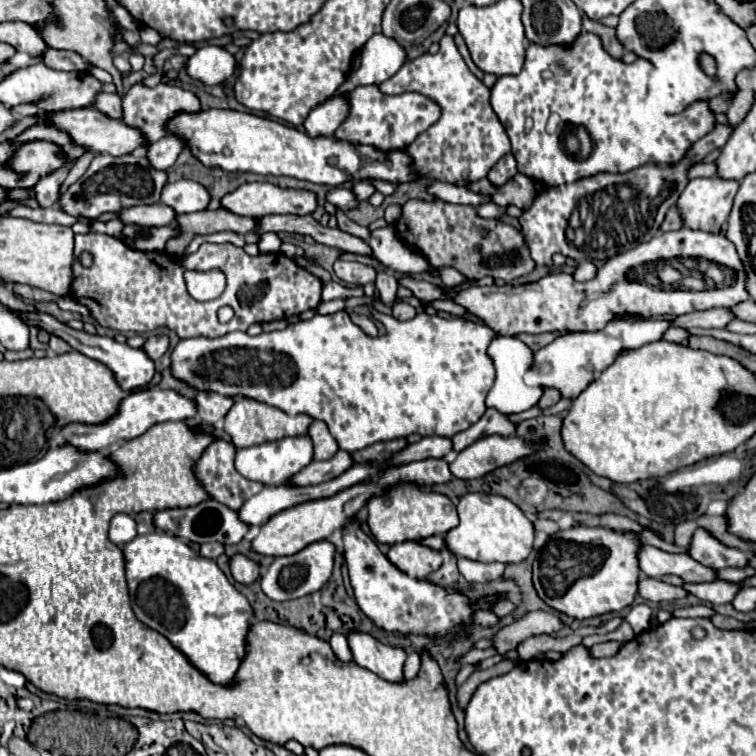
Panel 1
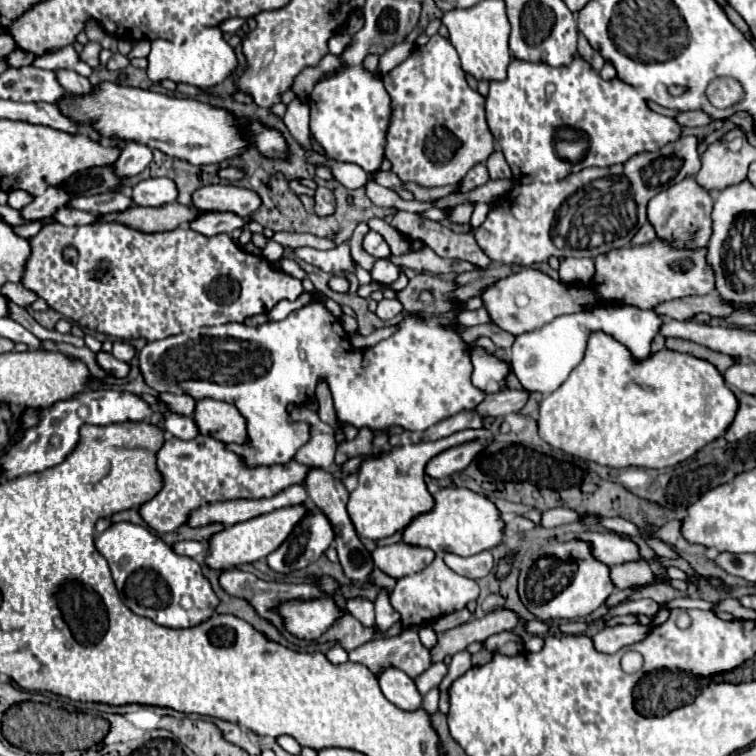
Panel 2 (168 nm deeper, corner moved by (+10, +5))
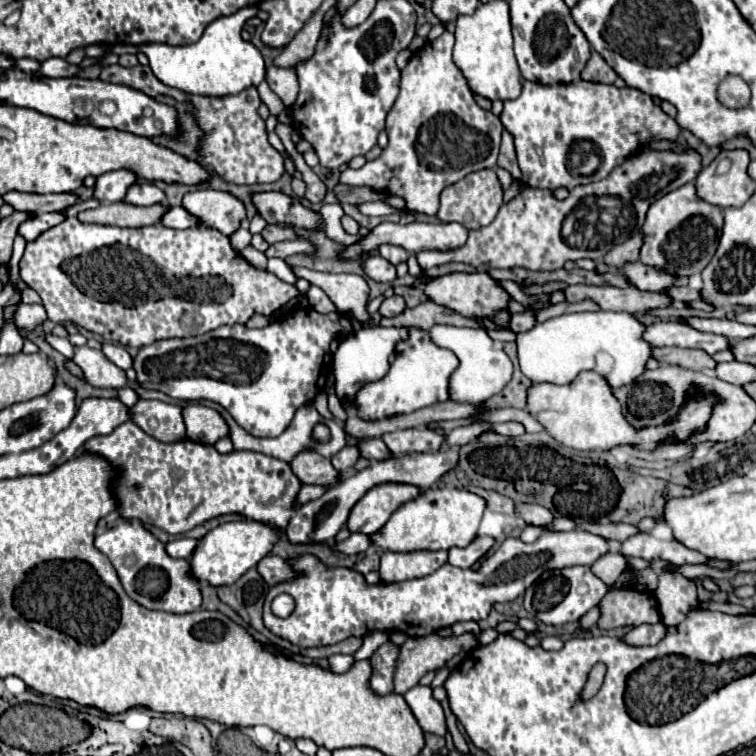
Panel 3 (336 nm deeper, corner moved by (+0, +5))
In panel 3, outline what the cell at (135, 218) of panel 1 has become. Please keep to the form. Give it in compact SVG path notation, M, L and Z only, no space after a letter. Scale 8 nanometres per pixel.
M10 191L4 195L4 201L10 203L16 211L32 211L32 213L48 213L62 211L80 201L74 193L58 193L58 195L36 195L36 193L18 193Z

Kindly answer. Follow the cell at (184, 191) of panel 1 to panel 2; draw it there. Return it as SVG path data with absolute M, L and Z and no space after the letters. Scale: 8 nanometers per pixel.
M154 177L154 179L146 179L140 181L138 185L134 185L132 189L132 201L134 205L140 207L160 207L166 203L176 201L176 185L174 181L166 179L166 177Z

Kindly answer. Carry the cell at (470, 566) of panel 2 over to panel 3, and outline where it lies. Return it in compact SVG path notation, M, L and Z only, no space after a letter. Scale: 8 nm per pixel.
M476 537L468 547L464 549L450 549L448 555L448 563L454 565L454 567L462 567L462 569L470 569L474 563L478 563L494 545L494 539L492 537Z

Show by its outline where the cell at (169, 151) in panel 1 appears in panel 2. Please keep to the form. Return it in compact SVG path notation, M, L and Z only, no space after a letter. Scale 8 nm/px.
M126 143L122 155L114 163L114 173L118 177L134 177L140 171L144 171L150 161L152 161L152 149L138 143Z

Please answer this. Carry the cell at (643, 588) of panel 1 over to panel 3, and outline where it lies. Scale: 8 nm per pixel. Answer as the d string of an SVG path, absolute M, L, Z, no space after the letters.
M608 553L604 557L600 557L594 565L592 565L592 571L608 585L612 585L618 575L626 573L630 569L630 563L626 561L626 557L622 553Z

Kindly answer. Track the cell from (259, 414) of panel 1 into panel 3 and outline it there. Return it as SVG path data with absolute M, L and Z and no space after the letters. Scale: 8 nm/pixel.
M186 405L184 407L184 423L186 423L186 437L198 443L214 445L218 439L230 435L230 427L224 417L206 405Z

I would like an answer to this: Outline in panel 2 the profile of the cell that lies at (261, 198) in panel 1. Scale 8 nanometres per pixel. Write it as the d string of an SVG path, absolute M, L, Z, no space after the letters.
M206 185L192 193L192 207L198 211L230 211L248 219L258 205L256 193L236 185Z

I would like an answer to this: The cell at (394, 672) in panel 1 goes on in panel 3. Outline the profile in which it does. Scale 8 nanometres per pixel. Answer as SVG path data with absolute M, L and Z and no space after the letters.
M416 685L416 687L408 689L408 693L404 693L404 699L426 733L436 733L436 735L446 733L444 711L442 711L440 703L432 697L432 687Z

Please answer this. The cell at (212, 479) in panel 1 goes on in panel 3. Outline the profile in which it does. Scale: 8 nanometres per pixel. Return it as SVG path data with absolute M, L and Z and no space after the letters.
M126 421L124 425L118 425L108 437L92 437L92 441L84 443L86 451L100 453L106 457L112 465L122 469L122 473L114 479L114 495L120 503L120 515L124 519L148 523L154 527L164 529L172 535L182 535L196 525L218 517L226 513L240 513L254 521L264 521L272 527L284 529L288 525L290 513L292 513L292 501L298 489L302 487L300 479L292 473L290 463L268 457L264 453L254 451L232 451L228 455L218 453L212 445L194 443L188 439L176 441L176 443L162 443L150 435L146 435L136 423Z

